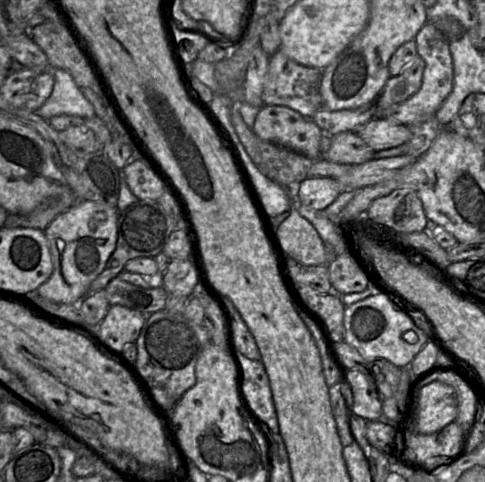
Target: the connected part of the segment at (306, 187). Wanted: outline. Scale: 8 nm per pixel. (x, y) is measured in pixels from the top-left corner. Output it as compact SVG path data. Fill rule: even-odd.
M307 177L299 183L298 201L313 210L322 211L343 191L337 178Z

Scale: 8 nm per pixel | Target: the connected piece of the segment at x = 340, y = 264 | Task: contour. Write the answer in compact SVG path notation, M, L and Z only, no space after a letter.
M346 250L327 263L329 280L335 290L348 294L364 291L369 281L362 266Z

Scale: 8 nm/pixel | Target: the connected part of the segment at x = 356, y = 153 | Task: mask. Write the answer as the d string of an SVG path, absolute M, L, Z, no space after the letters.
M346 131L332 136L330 149L321 157L341 164L361 164L371 160L374 153L356 132Z

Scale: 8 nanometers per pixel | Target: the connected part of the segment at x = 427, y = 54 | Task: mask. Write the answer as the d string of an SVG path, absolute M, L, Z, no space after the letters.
M427 22L419 30L414 41L417 47L417 54L425 62L420 89L406 101L391 106L387 110L379 113L375 118L399 122L404 125L425 121L436 114L439 107L451 93L453 89L454 70L447 38L433 23Z

